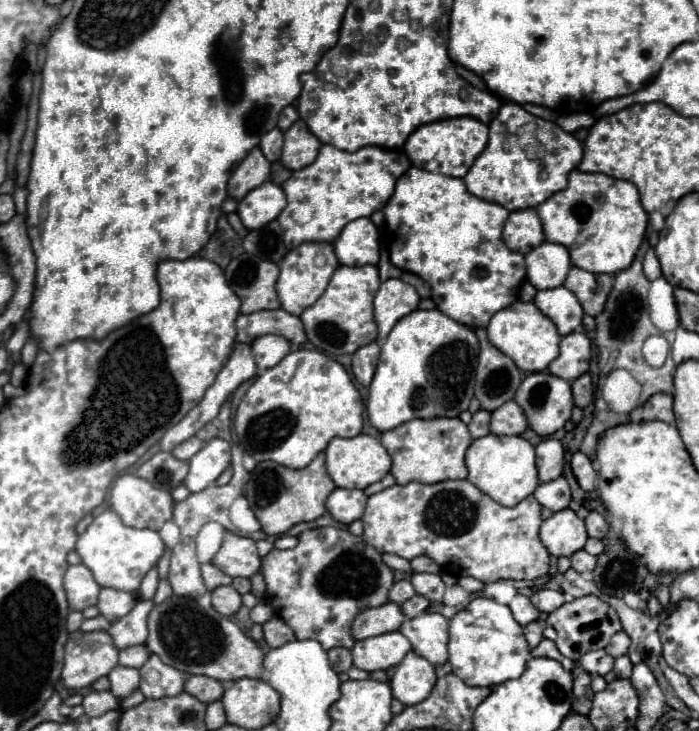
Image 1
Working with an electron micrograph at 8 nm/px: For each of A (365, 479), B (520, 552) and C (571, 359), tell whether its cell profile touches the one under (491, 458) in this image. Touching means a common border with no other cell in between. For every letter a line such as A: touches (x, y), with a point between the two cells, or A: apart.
A: apart
B: touches (492, 498)
C: apart

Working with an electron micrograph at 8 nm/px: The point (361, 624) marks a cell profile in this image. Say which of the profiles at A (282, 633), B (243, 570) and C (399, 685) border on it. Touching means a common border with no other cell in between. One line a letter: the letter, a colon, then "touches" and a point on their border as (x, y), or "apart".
A: apart
B: apart
C: apart

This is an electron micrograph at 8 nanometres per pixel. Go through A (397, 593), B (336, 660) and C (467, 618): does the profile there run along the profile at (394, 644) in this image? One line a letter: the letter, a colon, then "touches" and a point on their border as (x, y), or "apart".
A: apart
B: touches (352, 657)
C: apart

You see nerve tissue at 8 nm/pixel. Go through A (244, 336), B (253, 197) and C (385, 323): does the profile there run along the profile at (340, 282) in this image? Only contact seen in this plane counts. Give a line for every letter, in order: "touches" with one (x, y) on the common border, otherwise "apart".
A: touches (303, 327)
B: apart
C: touches (373, 313)

